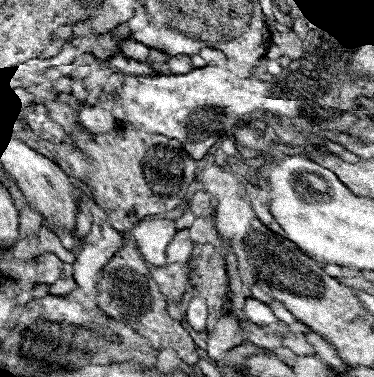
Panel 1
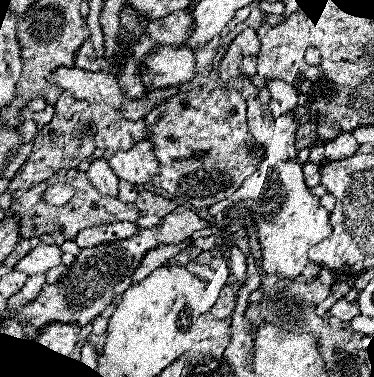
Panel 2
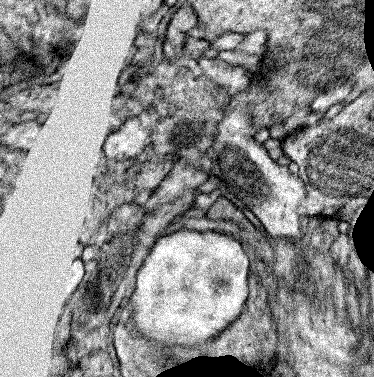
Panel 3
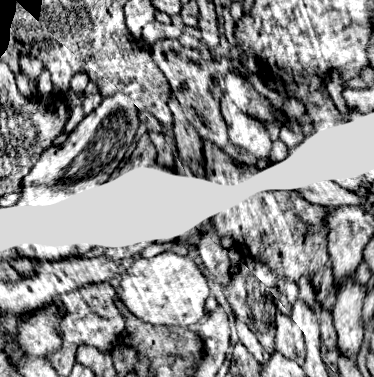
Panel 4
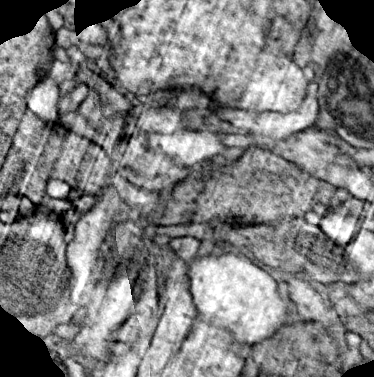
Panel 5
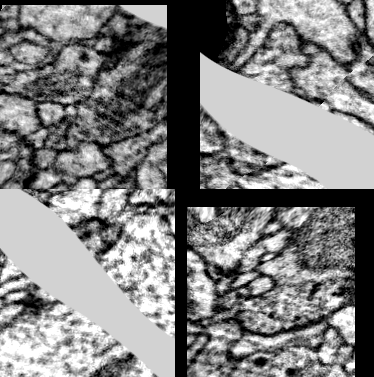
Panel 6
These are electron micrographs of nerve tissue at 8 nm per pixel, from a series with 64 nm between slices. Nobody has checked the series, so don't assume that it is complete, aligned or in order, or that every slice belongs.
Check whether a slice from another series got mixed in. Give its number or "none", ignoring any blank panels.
none

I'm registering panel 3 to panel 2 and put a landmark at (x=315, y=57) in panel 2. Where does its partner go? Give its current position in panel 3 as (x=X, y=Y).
(x=261, y=34)

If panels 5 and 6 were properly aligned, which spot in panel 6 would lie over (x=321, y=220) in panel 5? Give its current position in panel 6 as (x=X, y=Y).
(x=67, y=111)

